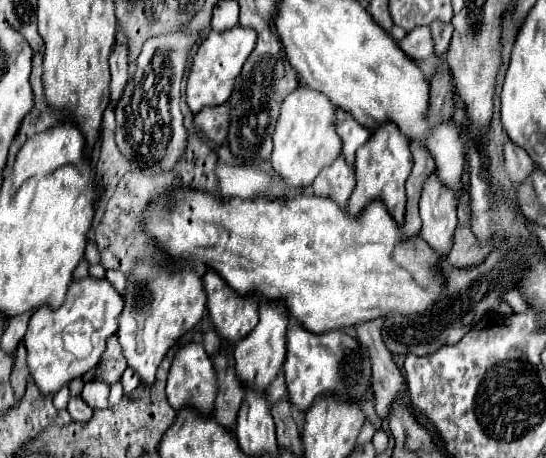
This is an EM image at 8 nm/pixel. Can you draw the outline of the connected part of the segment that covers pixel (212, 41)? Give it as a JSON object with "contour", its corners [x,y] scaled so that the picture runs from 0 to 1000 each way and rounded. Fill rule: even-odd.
{"contour":[[[430,57],[405,74],[394,66],[383,70],[383,79],[368,92],[353,127],[350,162],[342,175],[339,210],[353,249],[361,249],[375,231],[405,231],[408,223],[419,218],[430,188],[430,170],[438,166],[449,131],[467,109],[467,87],[471,87],[471,74],[460,61],[445,61],[445,57]]]}

